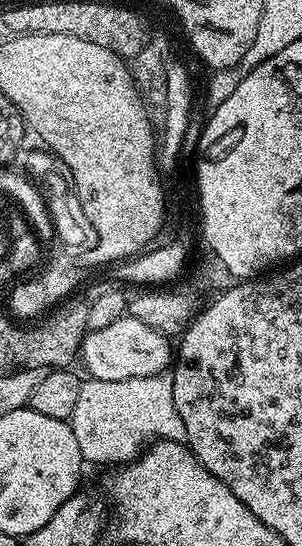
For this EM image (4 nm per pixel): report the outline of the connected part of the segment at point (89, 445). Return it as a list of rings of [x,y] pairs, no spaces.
[[[167,372],[127,380],[99,380],[88,377],[81,381],[81,392],[77,395],[77,404],[73,407],[69,421],[73,436],[77,439],[77,448],[81,448],[81,456],[87,464],[126,464],[136,457],[135,442],[147,444],[152,440],[162,440],[186,443],[187,440],[185,424],[181,424],[181,416],[177,416],[177,404],[173,404],[173,384],[171,375]]]

